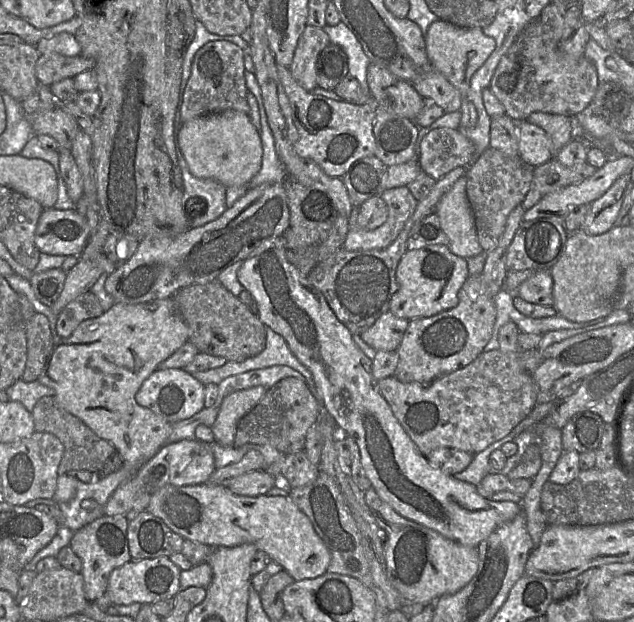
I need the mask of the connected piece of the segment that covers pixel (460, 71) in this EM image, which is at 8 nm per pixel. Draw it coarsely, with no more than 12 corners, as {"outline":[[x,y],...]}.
{"outline":[[433,22],[425,50],[461,95],[460,127],[477,124],[470,80],[496,47],[480,28]]}

